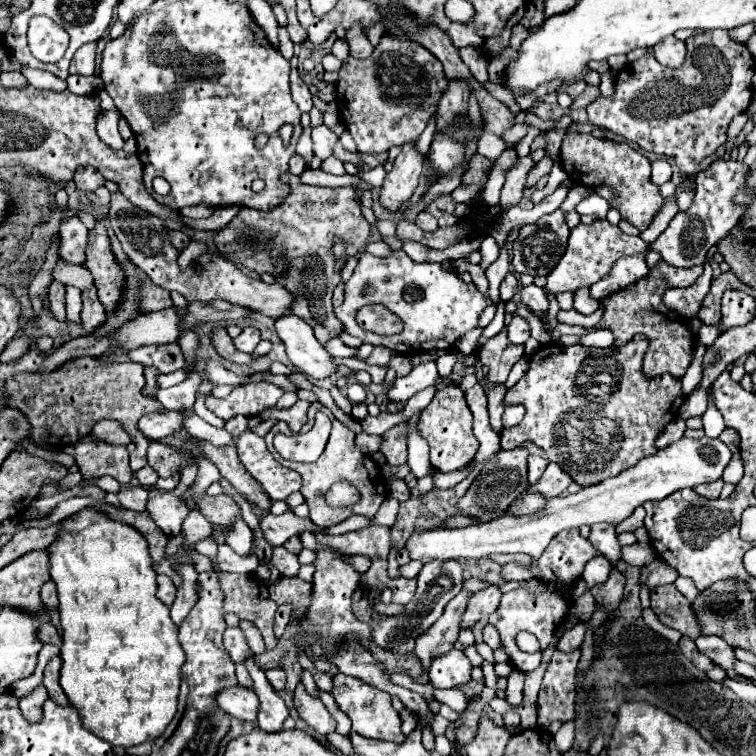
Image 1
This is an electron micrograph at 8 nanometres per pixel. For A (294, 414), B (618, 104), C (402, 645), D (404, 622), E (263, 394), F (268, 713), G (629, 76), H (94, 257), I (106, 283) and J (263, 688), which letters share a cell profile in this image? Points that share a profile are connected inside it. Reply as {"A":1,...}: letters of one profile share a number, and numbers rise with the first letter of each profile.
{"A":1,"B":2,"C":3,"D":3,"E":4,"F":5,"G":2,"H":6,"I":6,"J":5}

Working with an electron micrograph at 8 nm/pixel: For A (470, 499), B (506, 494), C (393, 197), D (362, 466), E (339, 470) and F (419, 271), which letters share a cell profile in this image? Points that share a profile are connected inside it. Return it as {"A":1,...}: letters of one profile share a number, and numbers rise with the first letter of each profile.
{"A":1,"B":1,"C":2,"D":3,"E":3,"F":4}

